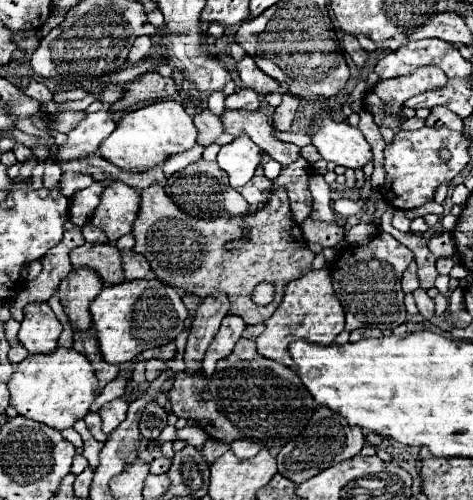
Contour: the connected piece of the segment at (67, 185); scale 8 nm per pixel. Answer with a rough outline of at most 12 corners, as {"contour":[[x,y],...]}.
{"contour":[[64,173],[62,191],[66,197],[92,183],[88,173]]}

